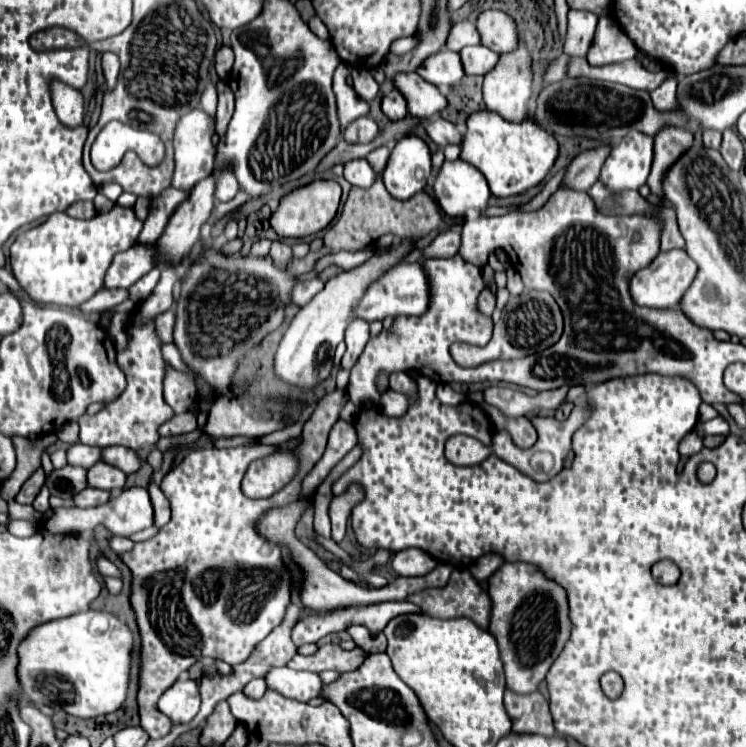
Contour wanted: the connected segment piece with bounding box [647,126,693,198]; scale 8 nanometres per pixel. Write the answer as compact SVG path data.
M669 126L669 130L659 132L654 137L655 153L651 174L647 178L647 186L651 188L651 194L663 198L662 178L669 170L669 166L673 166L673 162L677 162L677 158L681 158L681 154L685 154L689 146L693 146L693 134L689 134L689 130L679 126Z

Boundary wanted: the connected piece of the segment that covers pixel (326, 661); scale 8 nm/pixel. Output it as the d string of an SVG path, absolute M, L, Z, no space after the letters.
M325 644L321 646L315 654L303 658L303 656L293 656L289 660L289 668L293 670L311 670L311 672L321 672L321 670L335 670L345 673L357 670L357 666L365 660L365 652L361 648L355 648L351 652L343 650L339 644Z

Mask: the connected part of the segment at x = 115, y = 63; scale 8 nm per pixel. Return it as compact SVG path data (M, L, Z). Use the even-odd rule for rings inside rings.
M105 52L101 56L101 68L103 68L103 76L107 80L107 88L115 88L117 82L117 74L119 74L119 58L113 52Z

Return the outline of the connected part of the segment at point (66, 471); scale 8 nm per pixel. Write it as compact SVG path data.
M65 466L59 470L53 470L45 484L51 492L51 496L59 496L65 500L71 500L75 494L79 494L83 488L87 488L87 470L79 466Z

